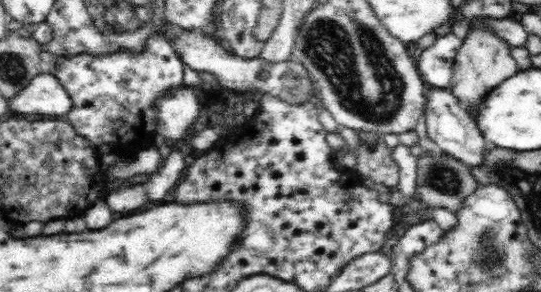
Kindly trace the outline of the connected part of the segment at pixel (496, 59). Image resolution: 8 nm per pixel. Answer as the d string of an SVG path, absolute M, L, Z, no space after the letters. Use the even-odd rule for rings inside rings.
M470 30L462 48L459 48L456 53L455 68L448 90L458 99L460 106L466 110L466 113L470 115L472 123L476 123L473 109L481 104L481 101L493 88L502 84L504 80L508 80L509 77L515 76L520 70L516 59L512 58L510 54L510 46L506 41L501 40L492 32L486 32L486 30Z

